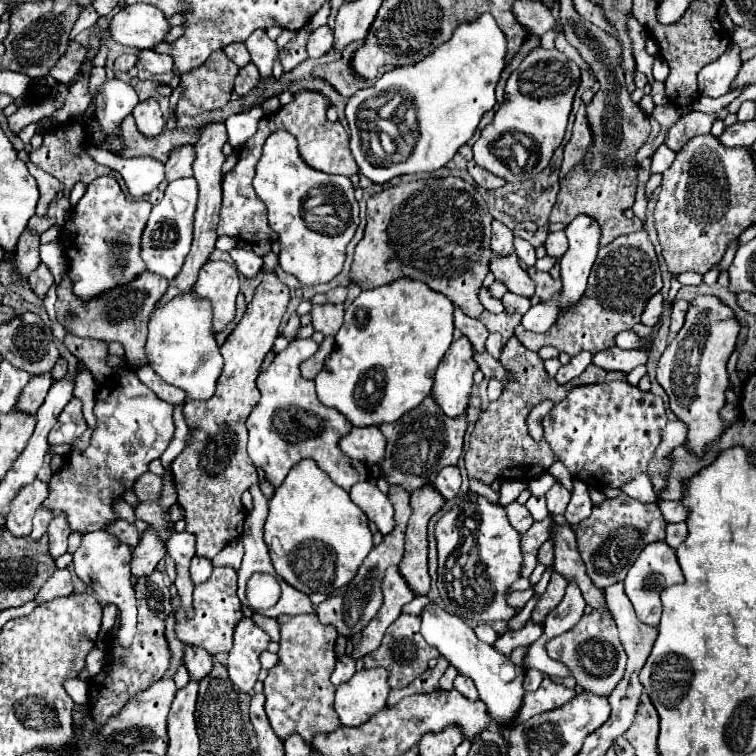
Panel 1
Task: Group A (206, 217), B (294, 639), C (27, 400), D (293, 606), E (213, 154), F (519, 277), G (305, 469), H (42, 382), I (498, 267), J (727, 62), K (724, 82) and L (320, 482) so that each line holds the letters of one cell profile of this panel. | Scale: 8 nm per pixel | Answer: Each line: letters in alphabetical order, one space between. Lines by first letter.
A E
B
C H
D
F I
G L
J K

